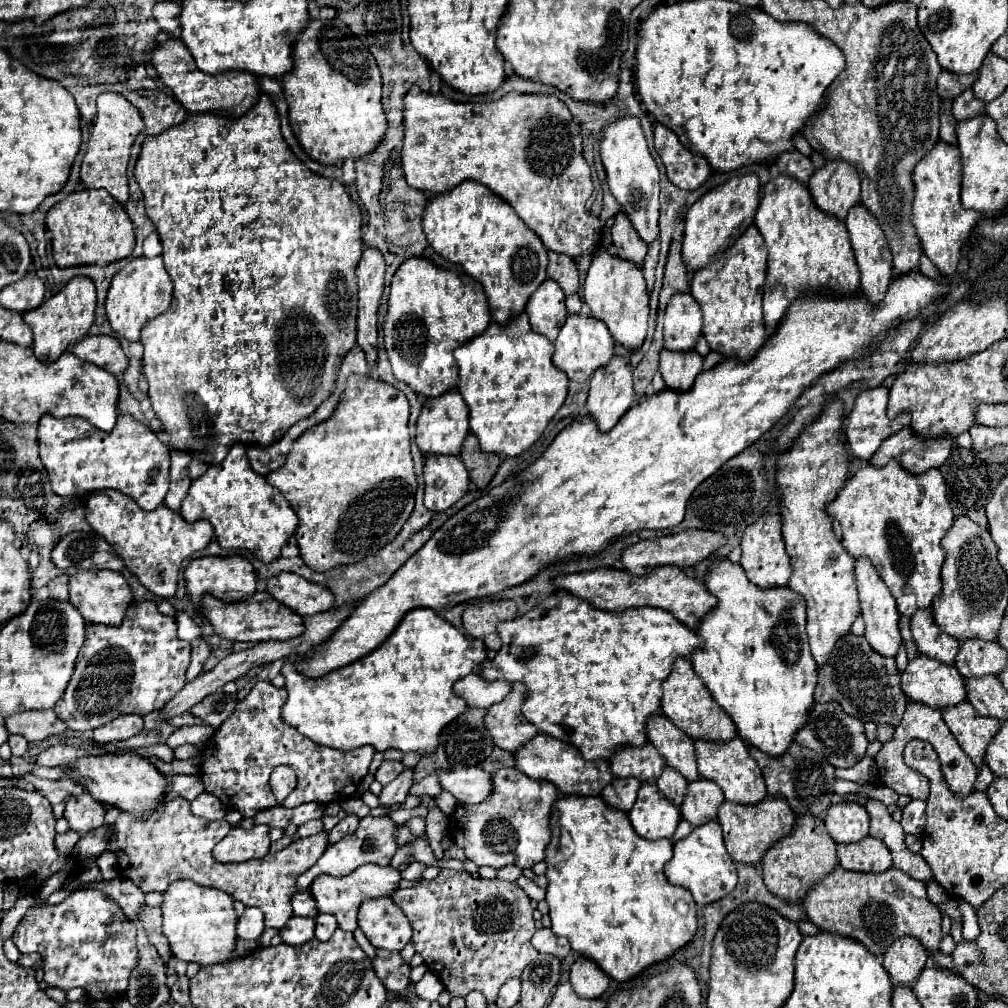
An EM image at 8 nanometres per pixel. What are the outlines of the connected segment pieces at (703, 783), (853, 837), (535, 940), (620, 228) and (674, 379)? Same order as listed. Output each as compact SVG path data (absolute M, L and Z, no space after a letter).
M696 780L688 784L686 798L680 806L682 818L692 824L692 828L716 820L718 808L724 802L722 790L712 780Z
M844 802L828 808L824 814L824 824L836 844L852 844L868 836L870 816L864 806L856 802Z
M540 928L532 936L532 946L540 954L552 954L556 958L566 958L570 952L570 942L566 938L558 938L550 928Z
M620 212L620 214L616 216L616 222L614 222L610 234L612 234L612 242L614 242L616 250L618 250L618 256L620 256L622 260L628 260L628 262L636 264L636 266L642 266L648 246L642 244L642 240L636 236L634 228L630 226L628 216L624 216L624 214Z
M660 352L660 374L666 388L676 388L676 392L686 392L692 388L692 380L702 370L702 358L698 352Z

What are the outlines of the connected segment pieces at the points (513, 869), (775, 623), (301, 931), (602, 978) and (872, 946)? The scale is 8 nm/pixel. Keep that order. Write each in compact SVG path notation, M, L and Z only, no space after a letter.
M512 864L512 866L504 866L498 870L498 878L500 880L518 880L518 876L522 876L522 868Z
M718 560L706 574L706 588L718 598L718 606L710 610L698 628L704 648L696 650L690 658L696 674L702 678L712 698L720 708L730 714L738 728L738 736L746 746L754 746L768 756L782 756L794 742L796 732L808 722L808 712L814 704L816 688L816 662L810 654L806 636L806 604L788 588L762 590L750 584L740 564Z
M292 916L286 926L280 930L280 938L282 942L290 944L290 946L302 946L308 940L314 938L314 918L300 918L300 916Z
M580 956L570 968L570 984L580 998L602 998L610 978L592 960Z
M842 866L818 882L804 898L808 920L820 930L864 944L872 954L884 954L900 936L916 938L928 954L940 950L940 910L926 896L926 884L890 868L882 874L850 872Z

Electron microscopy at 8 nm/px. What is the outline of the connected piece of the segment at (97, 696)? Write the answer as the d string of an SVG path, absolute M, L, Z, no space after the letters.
M134 602L128 608L124 624L120 628L88 624L86 642L80 650L74 676L54 710L70 730L94 730L122 714L146 716L150 712L160 710L176 692L182 690L182 686L186 684L184 674L188 670L188 664L190 644L176 636L176 620L172 616L160 614L154 602Z

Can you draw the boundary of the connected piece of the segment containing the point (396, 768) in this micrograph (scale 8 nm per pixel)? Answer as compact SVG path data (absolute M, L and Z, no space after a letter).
M384 760L382 766L380 766L378 772L376 772L376 780L384 786L384 784L392 782L402 770L404 770L404 764L402 764L402 762L390 762L390 760Z

